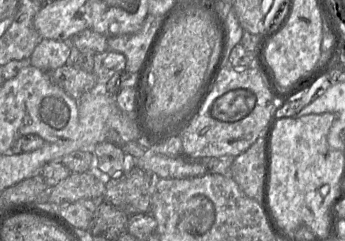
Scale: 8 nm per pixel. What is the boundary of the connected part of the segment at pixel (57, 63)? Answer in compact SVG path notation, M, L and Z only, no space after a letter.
M41 39L30 56L30 62L34 67L50 73L66 65L70 53L70 42Z

